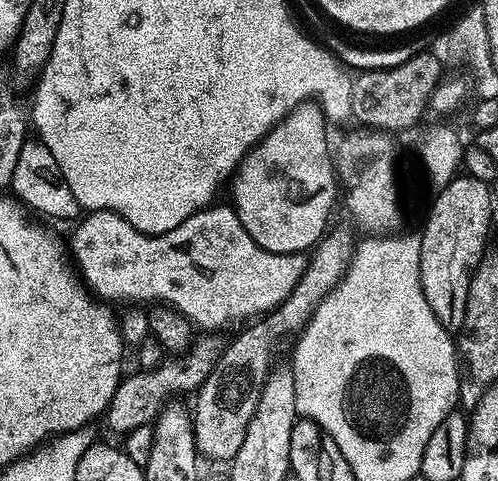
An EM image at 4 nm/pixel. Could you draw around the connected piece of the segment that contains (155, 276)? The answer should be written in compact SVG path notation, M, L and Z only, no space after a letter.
M229 203L217 204L190 213L180 226L168 228L159 236L144 234L132 220L120 218L120 214L115 212L87 211L86 217L83 215L73 225L75 228L70 240L68 236L68 252L78 275L99 301L127 300L125 303L130 306L150 306L161 302L177 315L186 317L191 325L198 327L199 324L202 330L222 330L218 328L226 328L237 320L261 317L283 304L292 294L296 282L300 282L308 256L306 252L264 250L264 246L257 244L252 234L244 230L237 212Z

